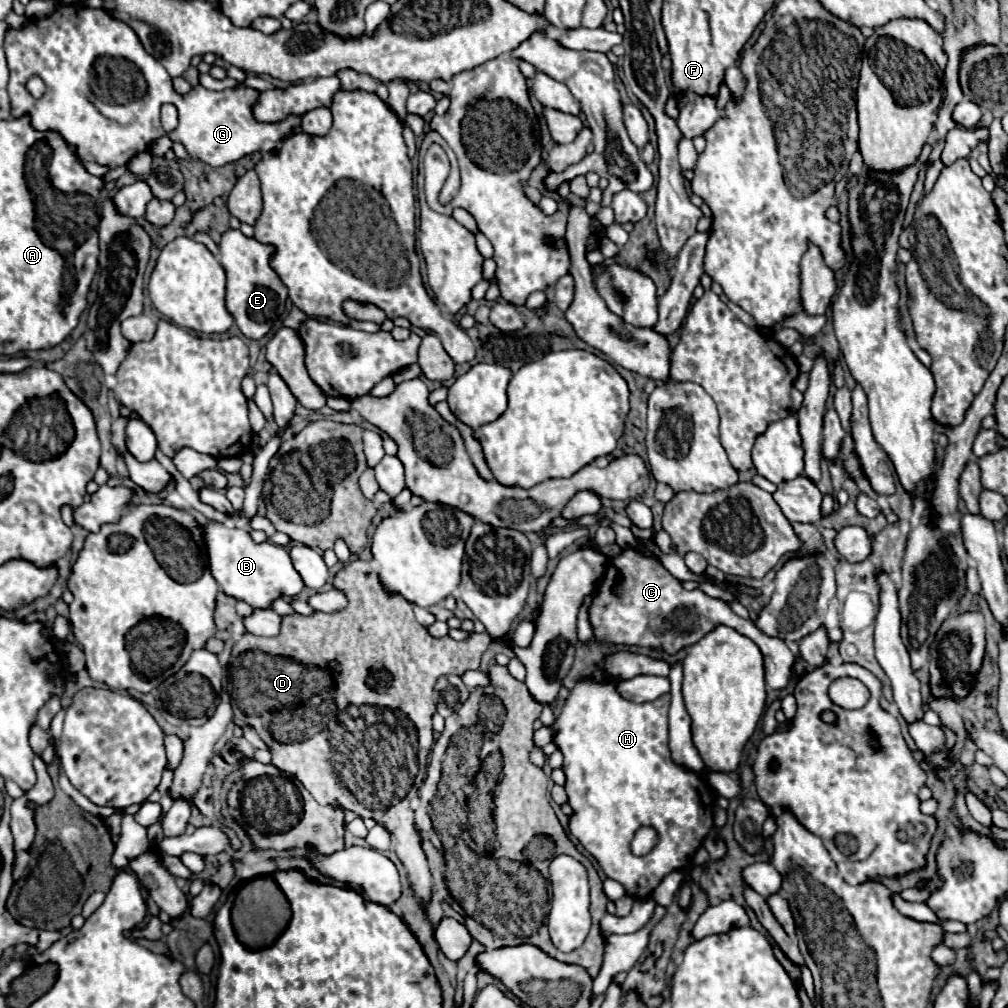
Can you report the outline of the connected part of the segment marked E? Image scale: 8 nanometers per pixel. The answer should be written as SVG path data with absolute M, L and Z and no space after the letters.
M229 229L223 233L219 249L221 265L227 273L227 311L233 315L245 337L261 339L285 311L287 301L287 287L269 265L273 247L259 243L257 239L249 239L241 231Z

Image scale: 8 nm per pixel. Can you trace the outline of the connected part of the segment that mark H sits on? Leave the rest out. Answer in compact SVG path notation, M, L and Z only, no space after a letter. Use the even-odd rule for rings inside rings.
M583 679L581 683L575 685L575 689L571 691L571 695L567 697L565 707L561 709L561 715L557 717L557 723L555 723L555 725L557 725L557 731L559 731L557 737L555 737L555 743L557 743L557 747L561 749L561 753L563 753L563 757L565 757L565 761L563 761L563 771L565 771L565 777L567 777L567 781L565 781L565 791L567 791L567 797L569 797L567 803L573 807L573 815L569 817L569 831L571 831L571 835L585 847L585 851L589 851L589 853L597 859L597 863L599 863L601 867L605 867L605 875L607 875L607 877L613 877L615 881L619 881L619 883L625 887L625 893L627 893L629 897L641 899L641 901L651 897L653 889L661 883L663 875L669 875L671 871L677 871L677 869L687 867L687 865L691 863L691 857L695 855L695 851L703 845L705 837L707 837L709 831L713 829L713 797L711 797L713 791L709 791L707 781L701 781L701 777L697 777L697 775L693 775L693 773L687 773L685 769L681 769L679 765L675 765L673 759L671 759L671 753L669 753L669 747L667 747L667 711L669 711L670 700L670 694L665 694L653 702L633 703L633 701L623 699L623 697L615 691L615 687L613 687L611 683L603 685L603 683L589 683L589 681ZM643 825L651 825L651 827L655 827L655 829L659 831L659 843L655 845L655 849L653 849L649 855L645 855L645 857L635 857L635 855L631 853L631 839L633 839L633 833L635 833L639 827L643 827Z

